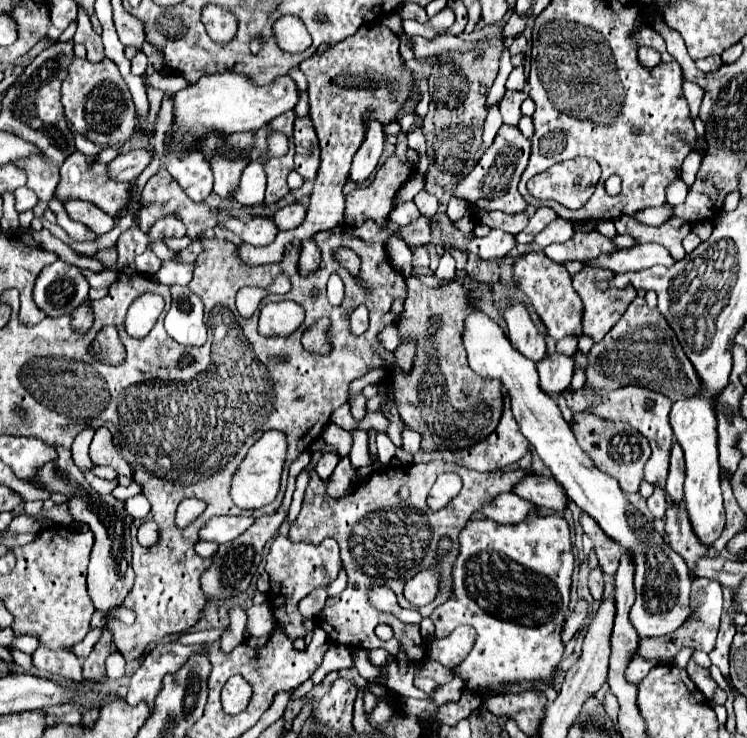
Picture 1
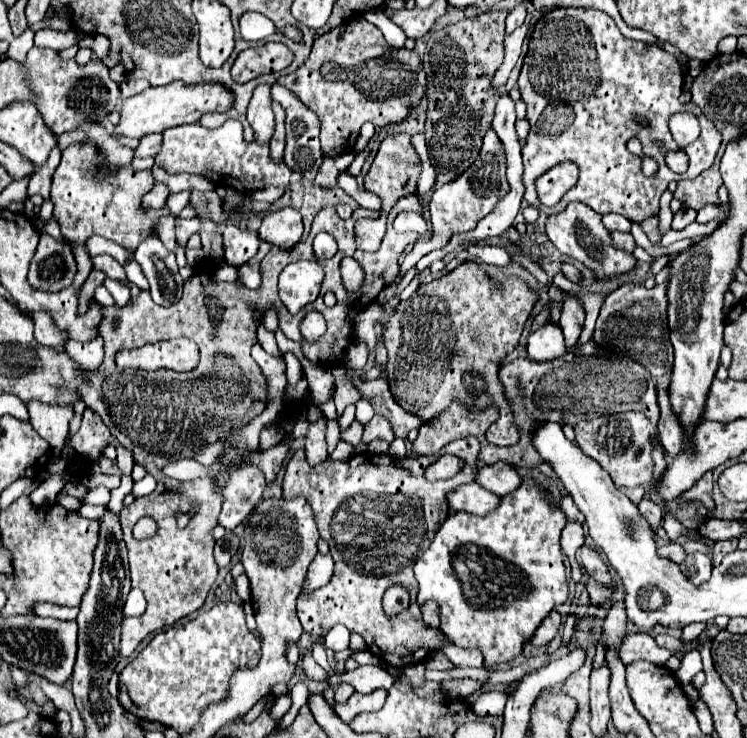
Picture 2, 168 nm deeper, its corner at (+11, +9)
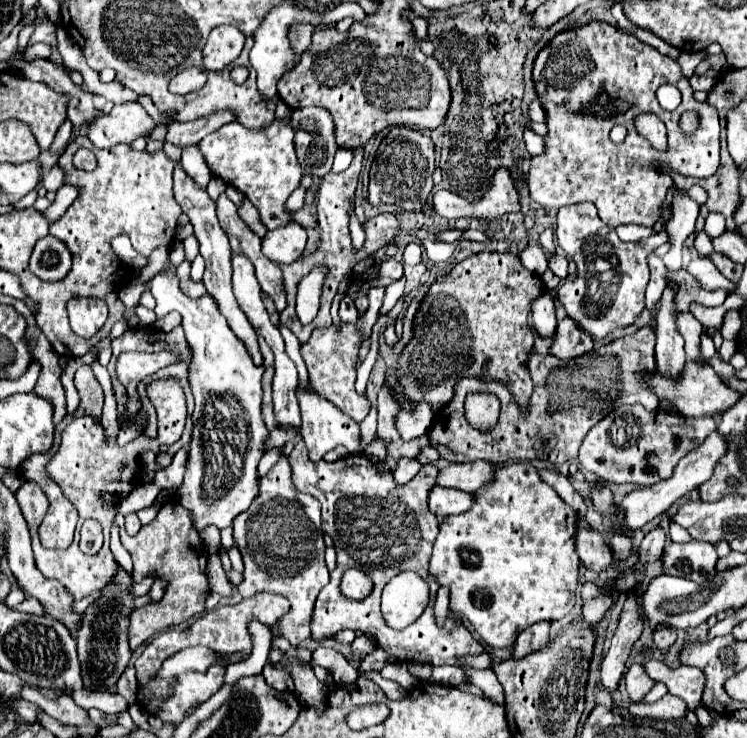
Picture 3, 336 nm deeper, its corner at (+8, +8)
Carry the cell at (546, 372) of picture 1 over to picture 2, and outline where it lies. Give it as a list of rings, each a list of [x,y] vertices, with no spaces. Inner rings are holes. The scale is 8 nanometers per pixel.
[[[545,324],[537,332],[529,336],[527,342],[527,358],[533,362],[549,362],[565,356],[567,346],[561,328],[553,324]]]

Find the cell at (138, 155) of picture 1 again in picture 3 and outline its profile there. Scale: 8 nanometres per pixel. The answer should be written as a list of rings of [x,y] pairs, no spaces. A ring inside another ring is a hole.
[[[226,109],[226,111],[216,111],[208,117],[200,117],[192,123],[178,123],[174,121],[168,129],[166,141],[176,145],[176,147],[184,147],[184,145],[196,145],[200,143],[206,135],[210,135],[212,131],[220,129],[226,123],[232,123],[236,119],[234,111]]]

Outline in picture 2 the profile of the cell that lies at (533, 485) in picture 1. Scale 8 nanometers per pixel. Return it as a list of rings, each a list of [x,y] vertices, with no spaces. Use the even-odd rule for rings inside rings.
[[[497,462],[481,468],[481,472],[477,474],[477,484],[481,484],[497,496],[505,496],[521,486],[521,474],[511,464]]]

